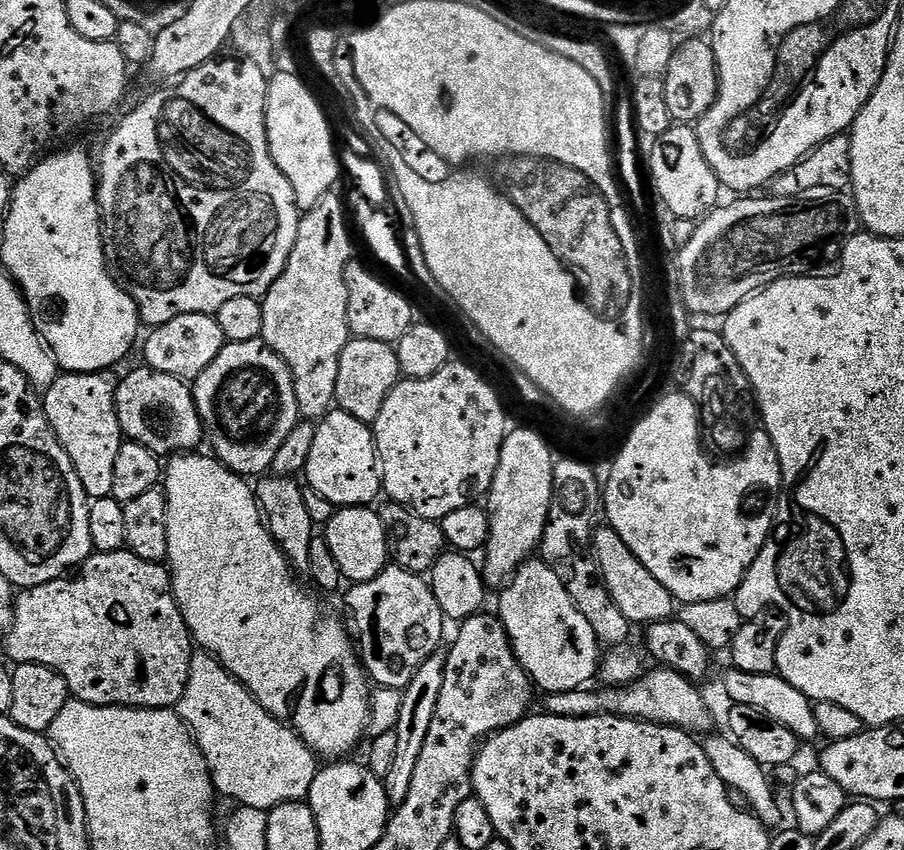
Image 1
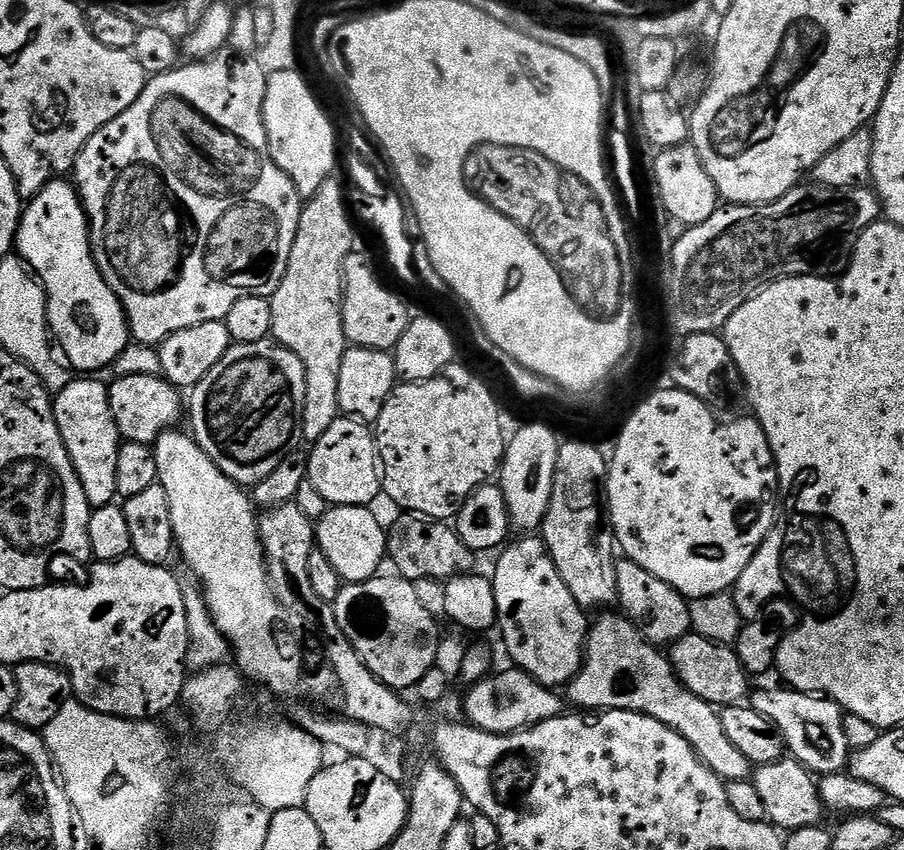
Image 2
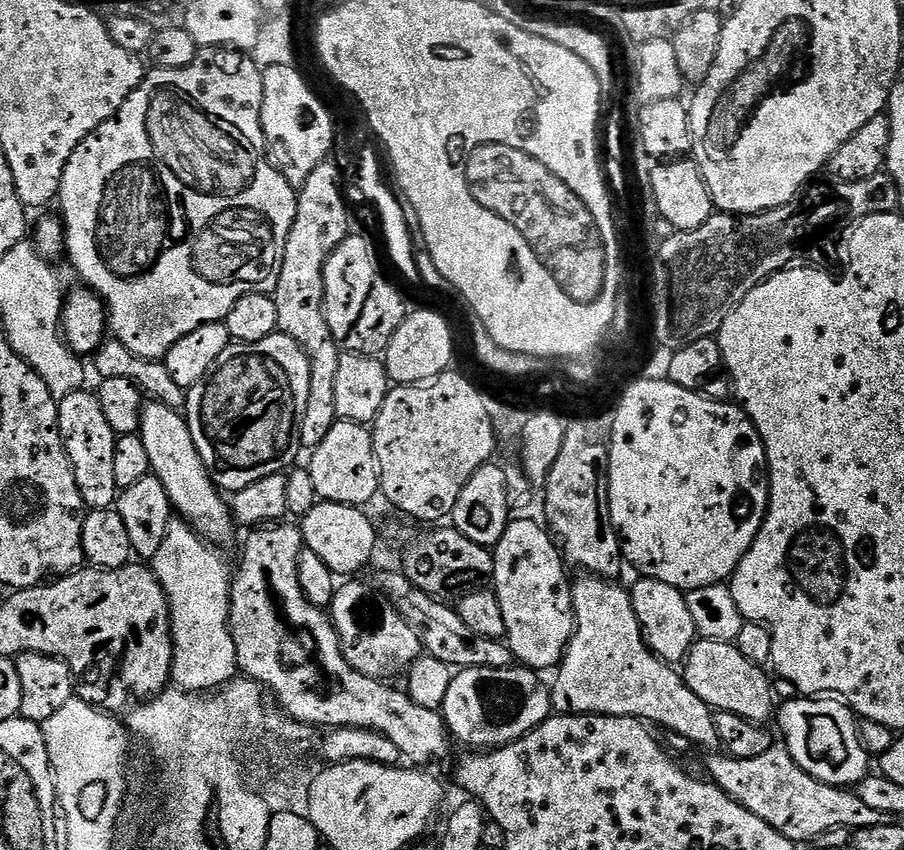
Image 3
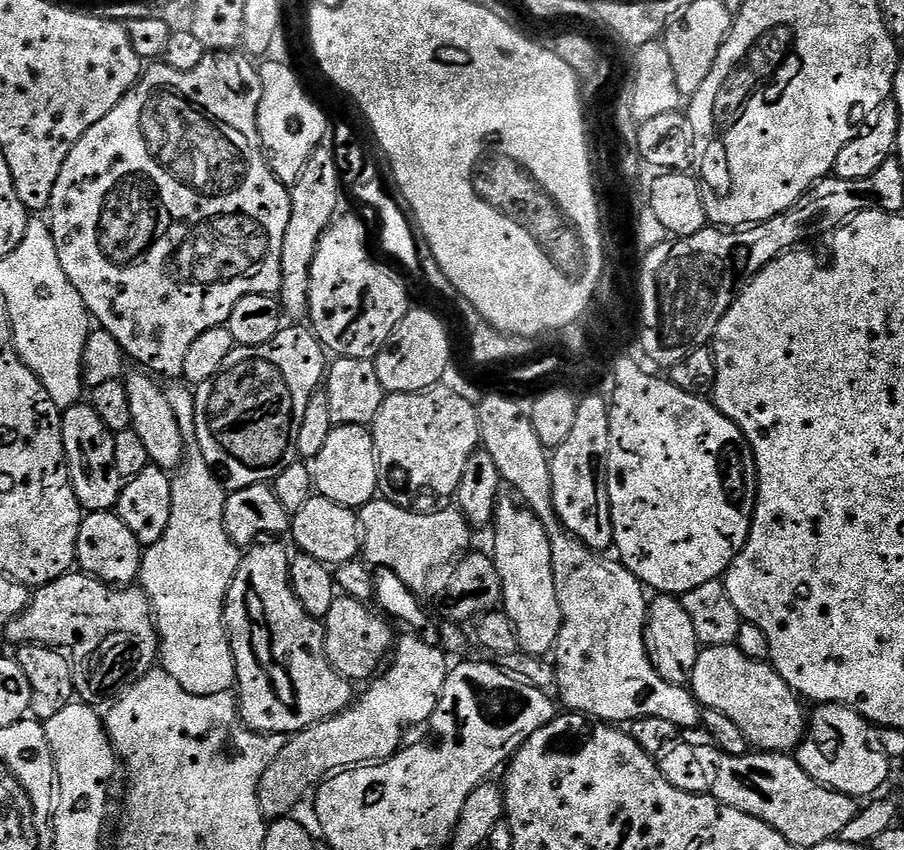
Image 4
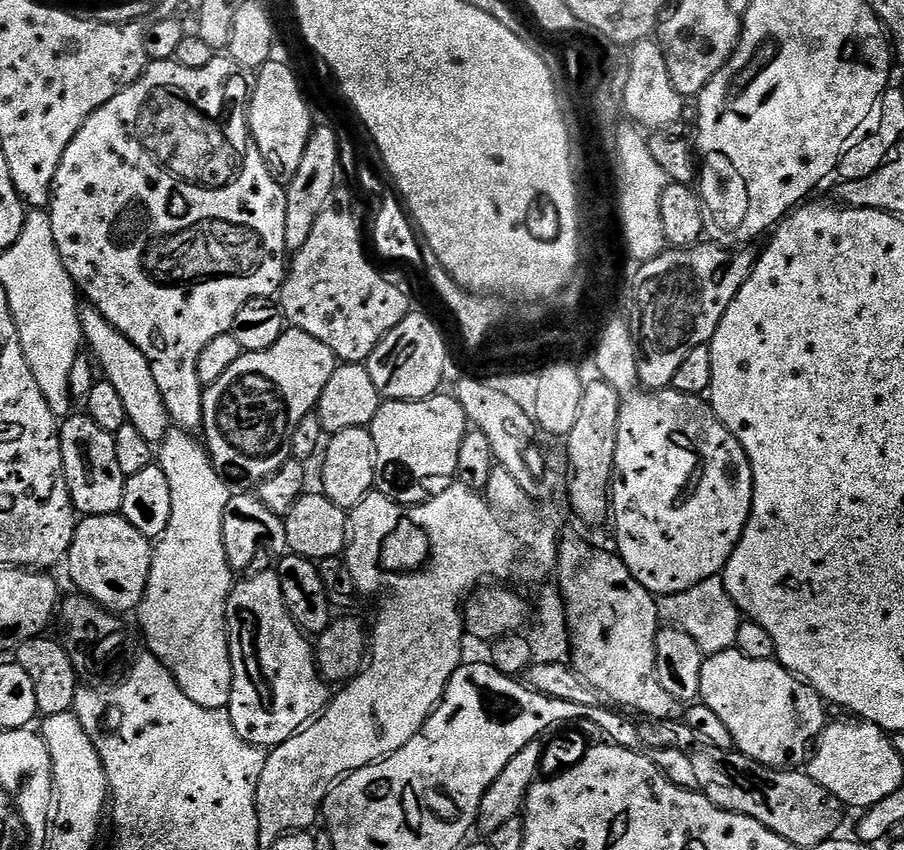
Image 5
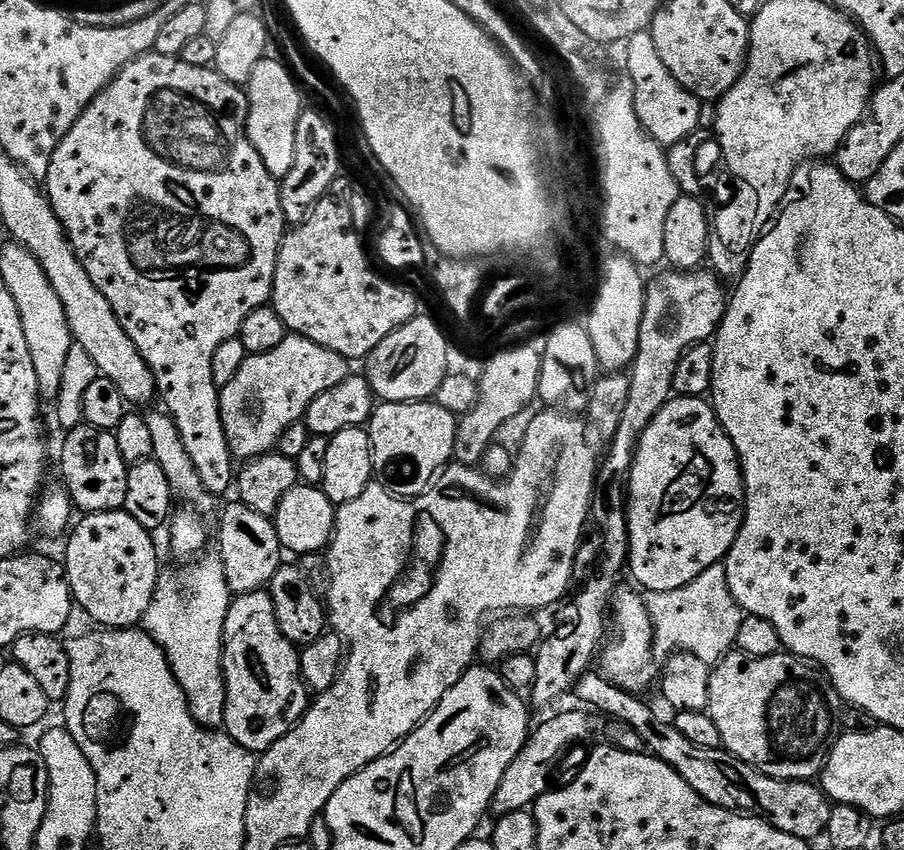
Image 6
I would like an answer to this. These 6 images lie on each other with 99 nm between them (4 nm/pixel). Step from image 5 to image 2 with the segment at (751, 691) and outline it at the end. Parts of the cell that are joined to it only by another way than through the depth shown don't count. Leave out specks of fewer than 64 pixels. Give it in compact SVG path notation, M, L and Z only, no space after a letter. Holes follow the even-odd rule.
M689 634L670 646L670 659L680 683L685 684L694 694L698 694L698 698L702 698L707 704L738 704L749 695L749 673L745 672L735 651L727 644L715 644L701 636Z

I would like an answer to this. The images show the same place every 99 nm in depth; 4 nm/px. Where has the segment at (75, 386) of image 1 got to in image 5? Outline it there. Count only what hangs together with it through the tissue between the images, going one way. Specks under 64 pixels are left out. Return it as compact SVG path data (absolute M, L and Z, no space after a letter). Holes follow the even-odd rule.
M73 414L60 424L62 462L72 505L81 517L115 516L122 506L122 490L126 477L118 467L112 433L102 430L87 414Z

